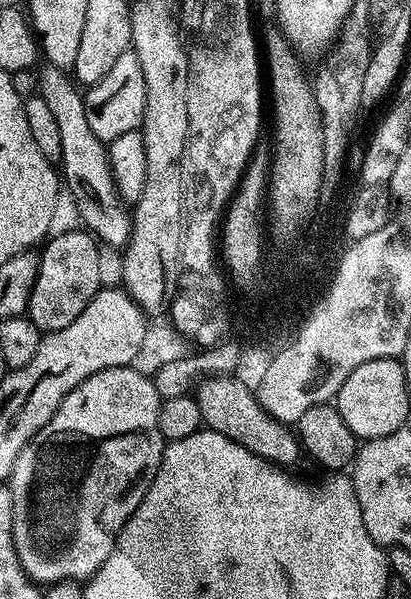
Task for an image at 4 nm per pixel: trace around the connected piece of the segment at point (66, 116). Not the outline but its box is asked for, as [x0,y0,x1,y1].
[36,62,130,247]

